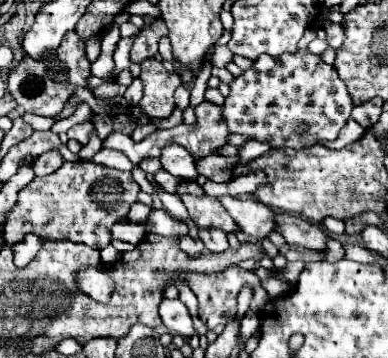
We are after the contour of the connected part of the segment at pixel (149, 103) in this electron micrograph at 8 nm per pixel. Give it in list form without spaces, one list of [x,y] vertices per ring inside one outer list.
[[[154,57],[142,63],[140,79],[144,81],[144,97],[138,107],[150,119],[164,119],[174,111],[174,91],[182,83],[180,75],[168,71]]]

